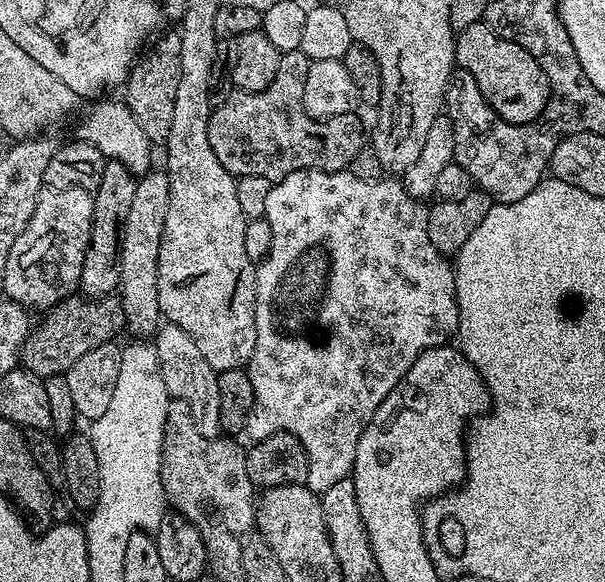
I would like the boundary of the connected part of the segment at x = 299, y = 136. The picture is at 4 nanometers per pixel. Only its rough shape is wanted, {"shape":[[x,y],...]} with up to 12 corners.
{"shape":[[280,56],[265,91],[212,108],[209,147],[238,179],[350,170],[354,112],[307,114],[311,62]]}

